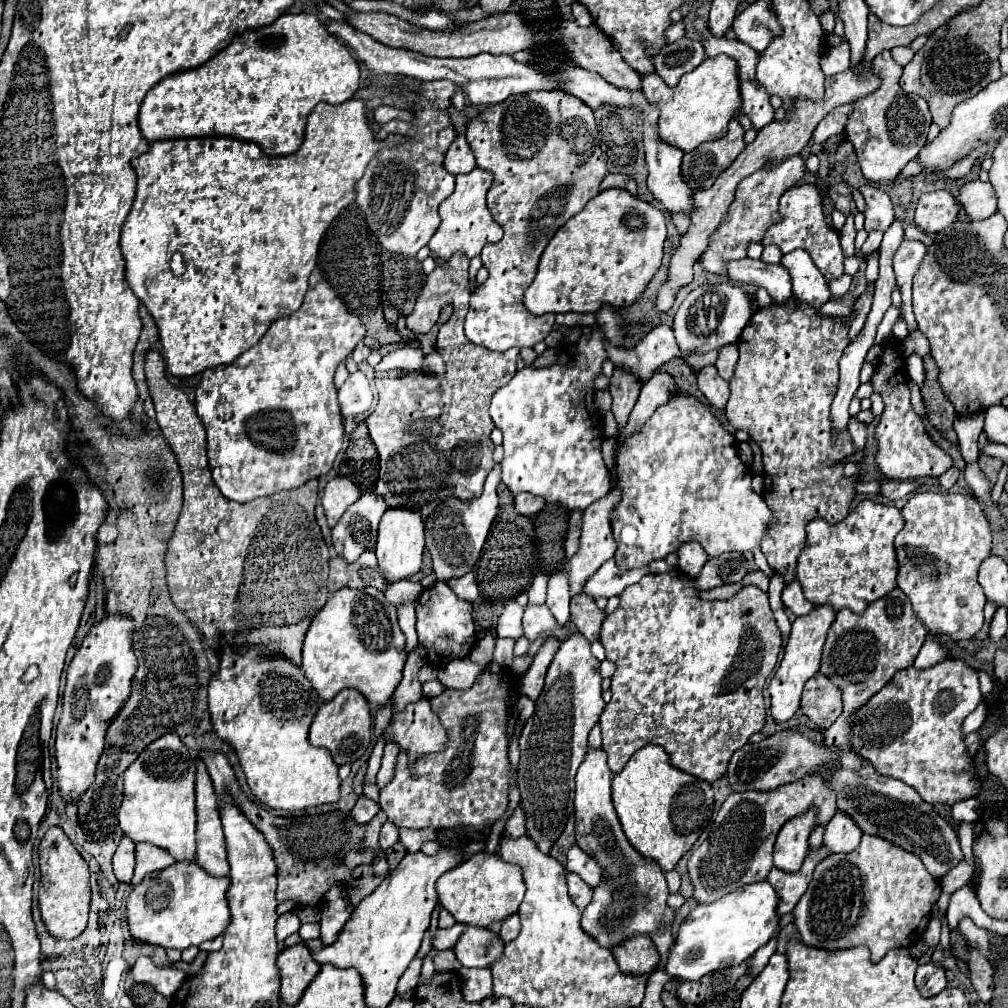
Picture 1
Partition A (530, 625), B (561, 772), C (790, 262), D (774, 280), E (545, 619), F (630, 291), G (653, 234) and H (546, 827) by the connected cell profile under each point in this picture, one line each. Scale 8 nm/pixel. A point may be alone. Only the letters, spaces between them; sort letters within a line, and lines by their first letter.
A E
B H
C
D
F G

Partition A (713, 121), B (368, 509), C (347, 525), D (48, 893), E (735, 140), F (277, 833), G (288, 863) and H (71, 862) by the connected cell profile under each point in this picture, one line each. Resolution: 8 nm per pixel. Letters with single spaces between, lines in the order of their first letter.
A
B C
D H
E
F G

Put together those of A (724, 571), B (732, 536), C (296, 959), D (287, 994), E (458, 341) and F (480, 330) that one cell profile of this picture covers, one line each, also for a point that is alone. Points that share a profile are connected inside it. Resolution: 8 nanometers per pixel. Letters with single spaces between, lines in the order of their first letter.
A
B
C D
E
F

